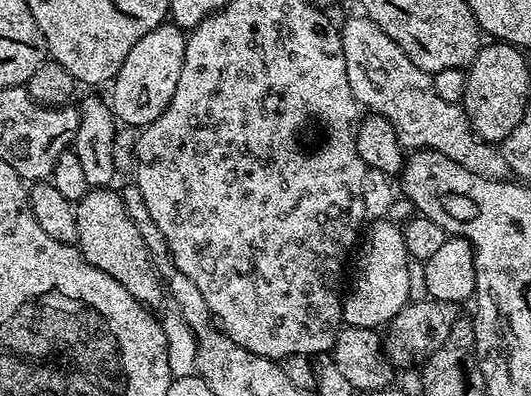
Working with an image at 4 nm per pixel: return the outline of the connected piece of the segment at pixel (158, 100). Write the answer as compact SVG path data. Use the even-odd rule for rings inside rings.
M162 24L147 32L147 36L143 36L143 40L135 43L135 48L127 52L123 68L119 68L111 83L111 105L118 123L144 128L165 111L167 104L171 104L175 84L179 84L179 72L183 72L186 37L186 31L177 26Z

